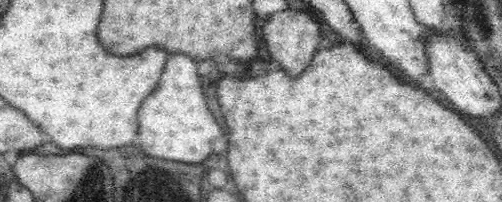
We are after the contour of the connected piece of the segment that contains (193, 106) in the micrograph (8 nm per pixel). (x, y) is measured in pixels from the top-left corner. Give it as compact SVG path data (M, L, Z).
M180 54L172 55L162 68L154 91L140 101L136 112L138 131L134 145L150 157L162 157L182 163L202 161L212 151L212 141L220 135L220 127L206 109L202 97L201 81L196 76L196 61Z

